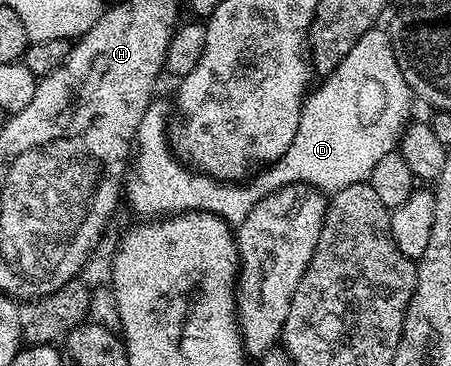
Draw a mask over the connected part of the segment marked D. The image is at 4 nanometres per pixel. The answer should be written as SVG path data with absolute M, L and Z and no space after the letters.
M377 26L362 34L362 38L354 42L350 54L346 54L346 58L338 62L334 71L327 73L321 80L324 81L321 82L320 89L316 93L313 91L304 101L298 118L298 134L294 134L290 150L286 150L282 158L261 167L255 173L256 180L249 179L247 182L216 180L212 176L197 174L187 164L177 160L168 142L168 108L160 98L153 99L146 114L142 114L142 122L136 131L136 149L126 173L126 204L128 200L129 206L140 215L137 216L140 218L163 218L175 216L177 212L209 212L222 217L227 224L238 226L260 201L261 196L269 196L279 188L291 184L308 184L325 194L335 194L346 186L365 183L381 158L397 151L400 137L410 120L408 111L414 103L412 87L406 82L406 78L402 78L402 70L398 70L398 58L394 58L387 31Z

